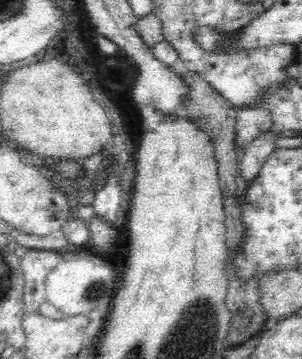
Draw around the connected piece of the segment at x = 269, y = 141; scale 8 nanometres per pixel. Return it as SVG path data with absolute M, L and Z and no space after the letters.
M272 129L270 132L258 135L245 149L240 168L241 177L245 179L248 187L253 185L258 171L265 163L267 157L273 153L276 147L276 141L281 138L283 132Z

